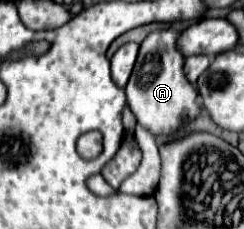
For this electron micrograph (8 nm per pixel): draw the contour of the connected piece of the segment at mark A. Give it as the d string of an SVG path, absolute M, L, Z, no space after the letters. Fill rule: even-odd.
M174 29L150 33L140 45L134 71L128 79L128 105L138 123L154 137L172 135L184 121L192 121L202 113L202 107L198 105L198 93L182 73L184 57L176 49L178 37L180 31Z

